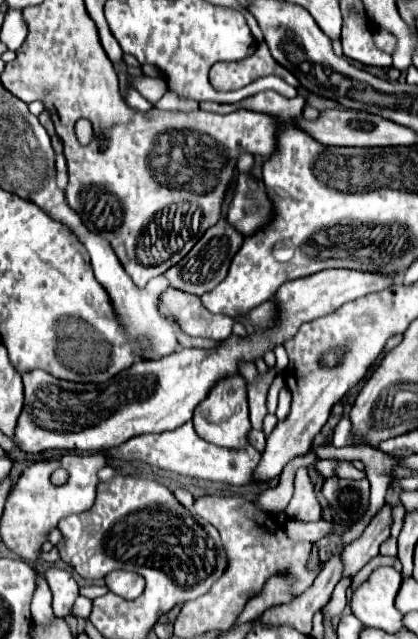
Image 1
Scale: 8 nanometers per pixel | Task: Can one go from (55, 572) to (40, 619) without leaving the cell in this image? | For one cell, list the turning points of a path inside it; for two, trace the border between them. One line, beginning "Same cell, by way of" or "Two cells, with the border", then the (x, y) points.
Two cells, with the border (44, 575), (52, 591), (52, 608), (53, 613), (56, 616)

